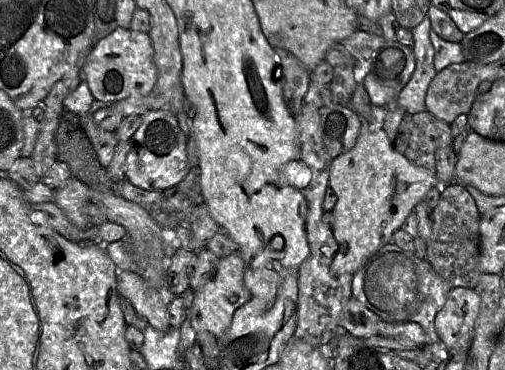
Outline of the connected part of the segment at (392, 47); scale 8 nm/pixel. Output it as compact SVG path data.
M397 41L388 42L368 60L369 73L375 76L379 84L399 93L409 82L416 67L416 59L412 47Z

